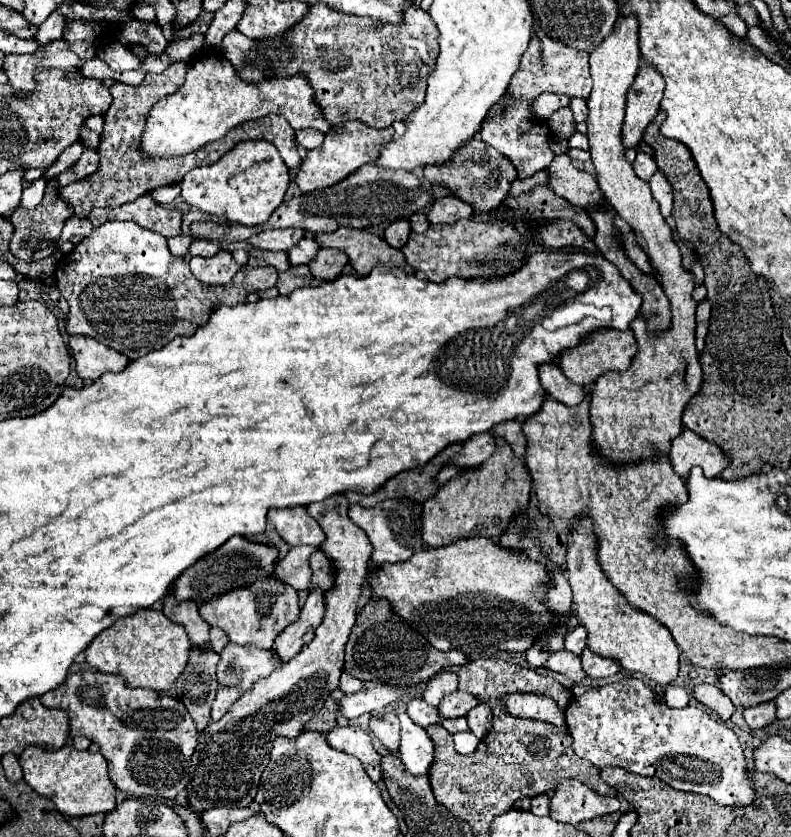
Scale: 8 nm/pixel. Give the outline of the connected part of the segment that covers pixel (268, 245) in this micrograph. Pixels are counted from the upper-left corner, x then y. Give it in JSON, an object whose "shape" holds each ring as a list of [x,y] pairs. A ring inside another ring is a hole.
{"shape":[[[272,229],[272,231],[262,231],[248,241],[254,247],[268,249],[268,251],[290,251],[302,237],[304,229]]]}

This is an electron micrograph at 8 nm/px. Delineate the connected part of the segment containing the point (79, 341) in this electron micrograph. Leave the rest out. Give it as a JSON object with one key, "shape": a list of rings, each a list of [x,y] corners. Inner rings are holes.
{"shape":[[[68,337],[68,347],[76,359],[76,371],[82,379],[96,381],[102,373],[118,373],[124,371],[124,367],[128,365],[128,357],[98,343],[94,337]]]}

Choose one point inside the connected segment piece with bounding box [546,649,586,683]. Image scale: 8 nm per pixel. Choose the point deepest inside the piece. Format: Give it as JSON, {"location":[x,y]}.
{"location":[566,663]}

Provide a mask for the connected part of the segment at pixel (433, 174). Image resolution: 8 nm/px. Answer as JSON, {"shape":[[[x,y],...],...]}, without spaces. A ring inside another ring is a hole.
{"shape":[[[474,137],[464,147],[460,147],[446,163],[432,165],[430,169],[424,167],[424,175],[430,183],[438,181],[444,187],[452,189],[452,193],[462,201],[468,201],[476,213],[496,209],[508,195],[508,185],[512,185],[512,181],[518,177],[516,167],[510,163],[510,159],[498,153],[494,147],[486,145],[480,137]]]}

